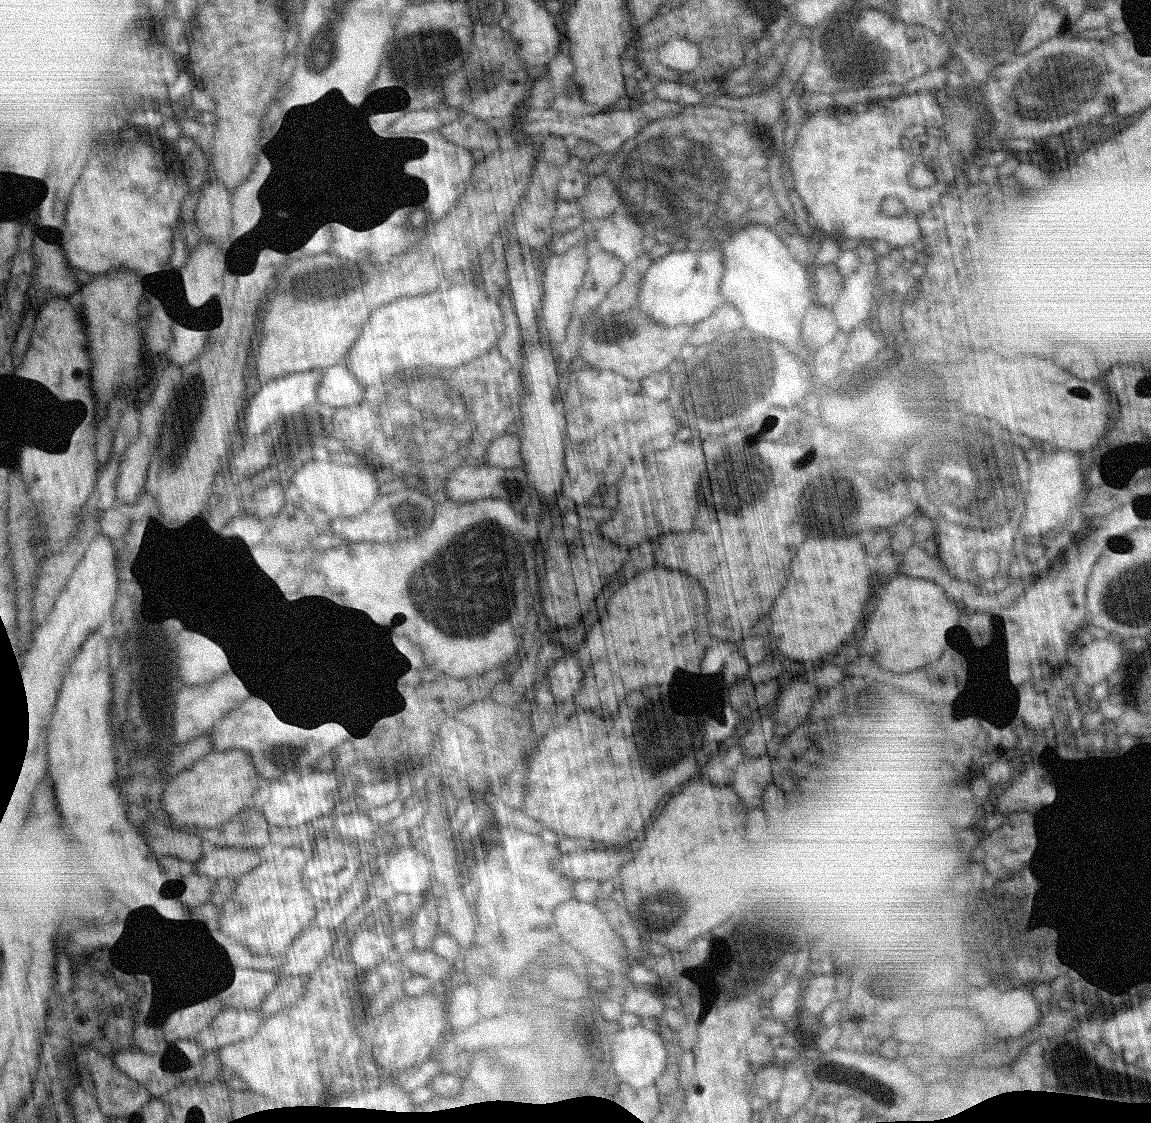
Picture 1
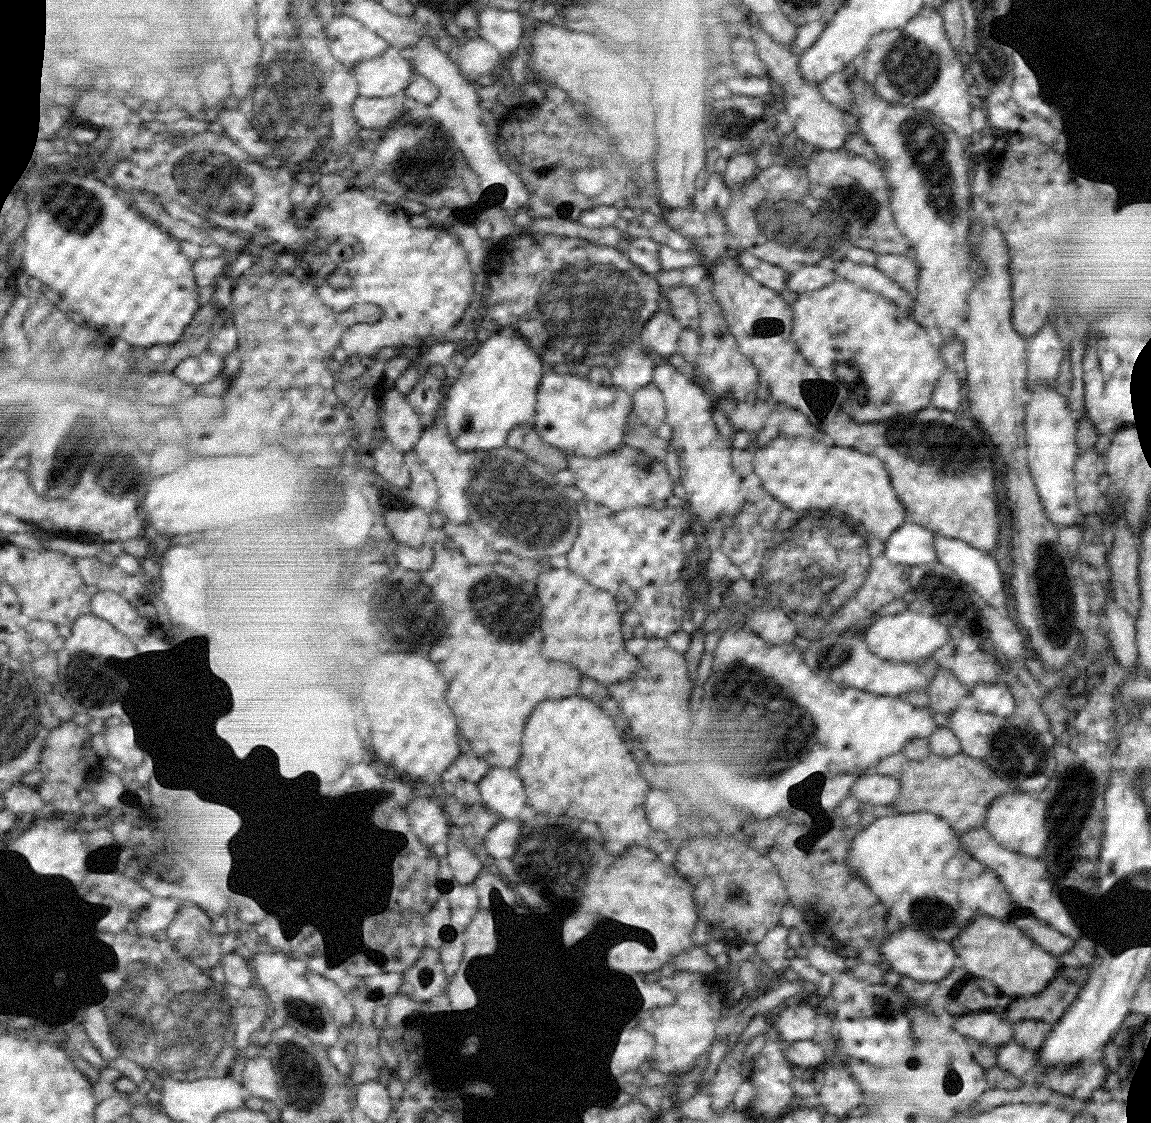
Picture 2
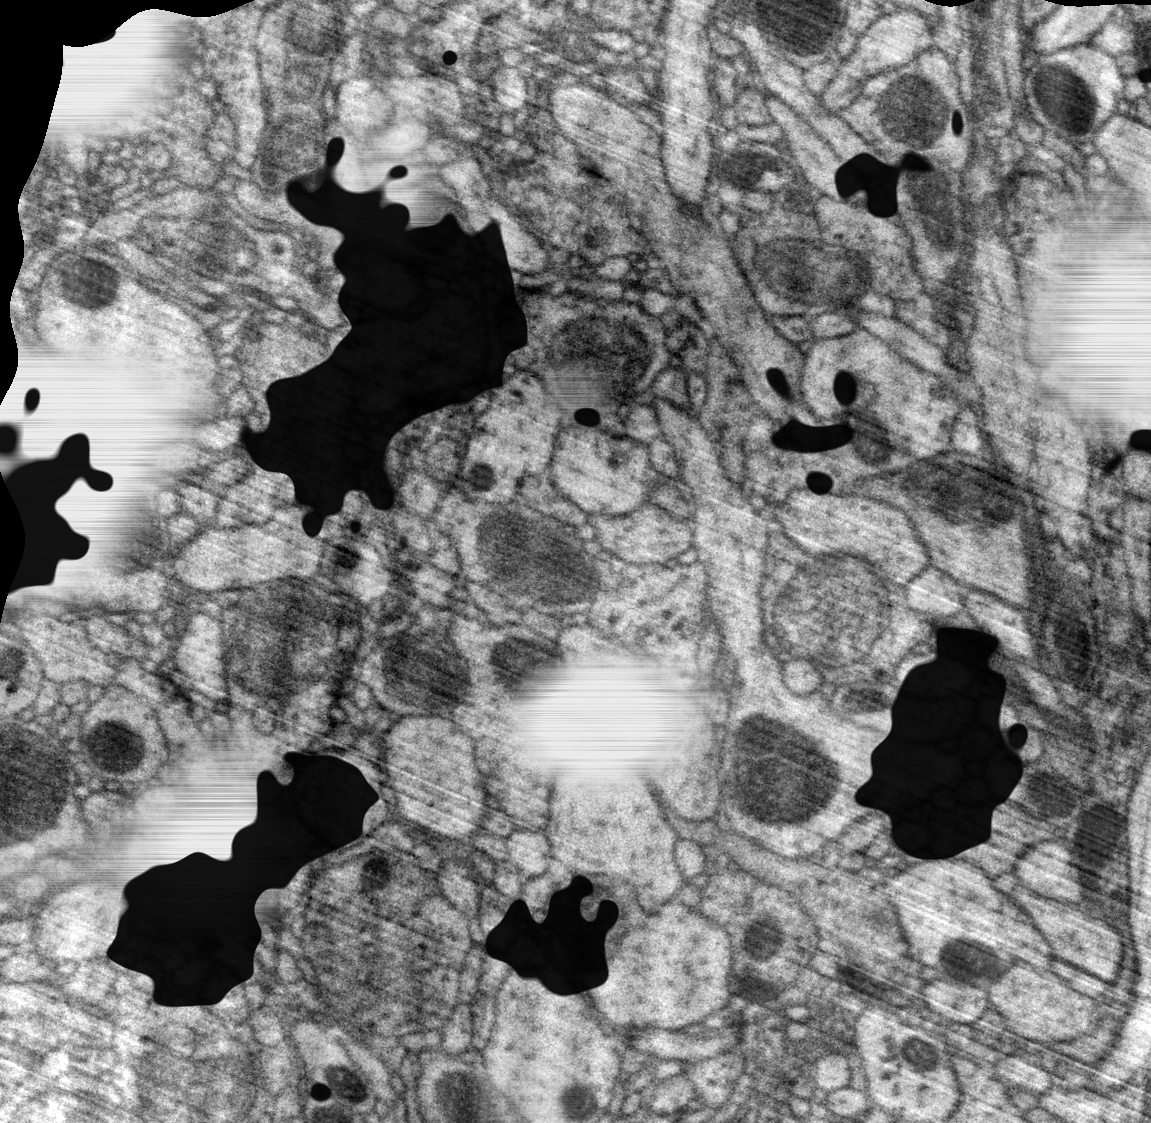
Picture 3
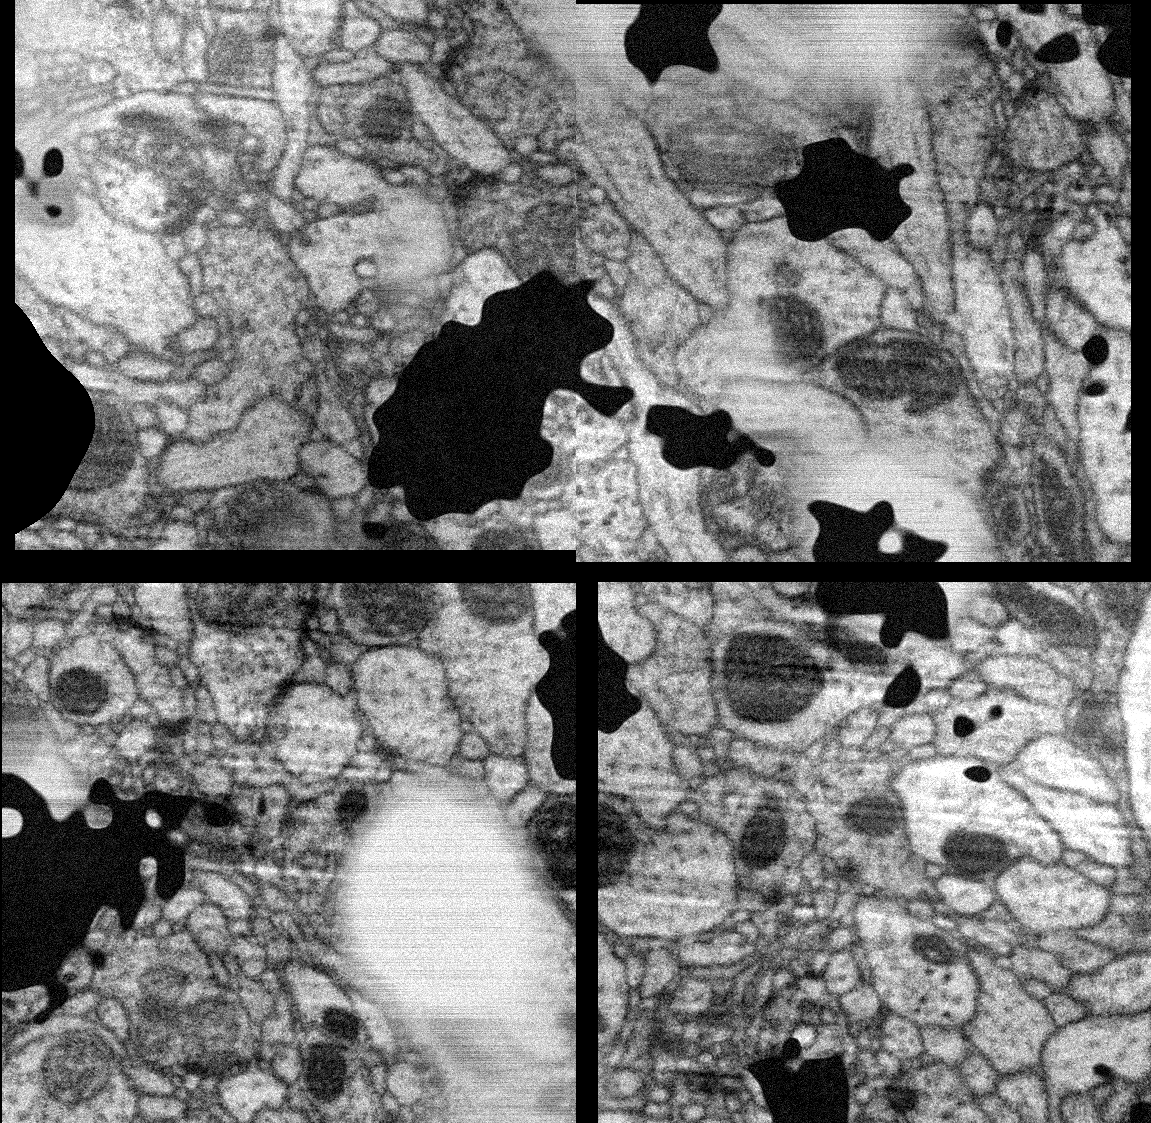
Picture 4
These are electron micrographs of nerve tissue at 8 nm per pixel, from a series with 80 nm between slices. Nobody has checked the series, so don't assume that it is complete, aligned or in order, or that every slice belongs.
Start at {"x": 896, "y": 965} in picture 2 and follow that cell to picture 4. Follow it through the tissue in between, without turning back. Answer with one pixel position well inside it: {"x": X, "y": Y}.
{"x": 962, "y": 896}

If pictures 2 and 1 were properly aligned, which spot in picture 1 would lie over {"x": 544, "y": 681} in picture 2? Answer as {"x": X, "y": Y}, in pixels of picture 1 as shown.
{"x": 685, "y": 558}

